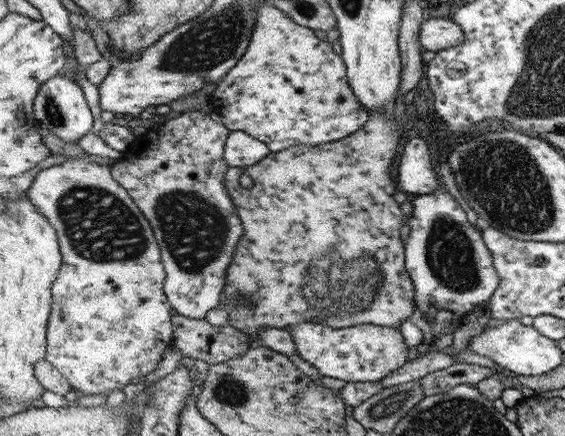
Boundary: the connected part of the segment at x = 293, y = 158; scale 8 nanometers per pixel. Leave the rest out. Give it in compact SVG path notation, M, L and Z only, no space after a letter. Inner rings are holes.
M374 110L369 113L369 121L349 137L339 139L332 143L319 144L314 147L309 145L295 145L286 150L270 152L262 161L249 165L248 167L229 167L226 173L226 185L229 195L235 206L238 215L245 226L245 235L239 241L235 249L235 257L231 261L229 271L227 271L227 283L222 293L222 302L220 307L224 309L229 316L226 325L240 329L242 333L248 334L248 341L257 346L256 337L262 329L266 327L276 327L276 329L287 330L288 327L300 323L322 323L340 329L356 325L380 325L380 327L401 327L406 320L411 320L412 313L416 307L416 285L413 283L409 271L404 271L404 243L400 239L400 225L402 225L402 211L400 205L392 199L392 195L399 191L396 189L396 183L392 179L392 167L394 167L394 157L398 153L398 143L404 133L401 129L403 125L394 118L389 119L386 114ZM246 173L252 179L250 189L242 188L240 184L240 175Z

